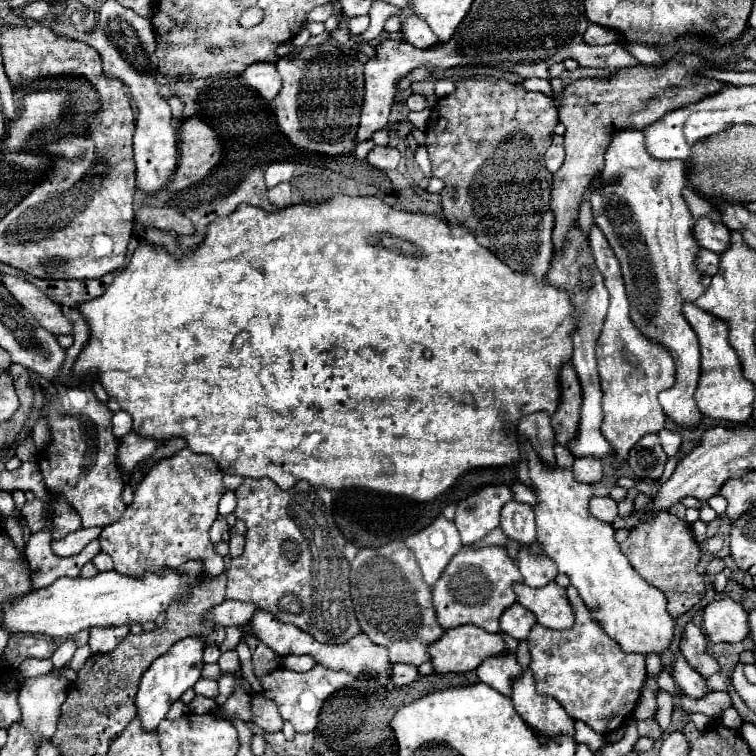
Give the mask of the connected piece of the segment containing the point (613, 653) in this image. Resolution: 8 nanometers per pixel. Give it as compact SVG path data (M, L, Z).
M572 585L566 587L566 593L576 621L564 631L546 629L538 623L532 627L528 635L532 655L530 669L536 677L538 693L552 695L572 719L580 719L594 731L606 735L618 729L632 715L644 687L646 663L642 655L622 651L622 647L606 635Z

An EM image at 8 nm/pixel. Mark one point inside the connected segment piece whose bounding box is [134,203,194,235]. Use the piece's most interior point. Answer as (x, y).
(168, 218)

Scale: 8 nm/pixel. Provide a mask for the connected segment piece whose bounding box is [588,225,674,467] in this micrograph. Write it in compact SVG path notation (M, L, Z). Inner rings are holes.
M592 225L588 231L588 245L594 263L600 269L606 289L610 293L610 309L604 319L602 333L598 337L596 357L598 357L600 383L604 391L602 435L610 441L612 449L616 451L614 467L620 467L622 461L628 457L630 447L634 447L634 443L638 443L642 435L658 433L666 425L666 415L658 403L658 393L674 385L674 359L666 351L666 347L662 347L660 343L650 343L650 339L632 323L630 301L626 295L620 263L610 243L606 241L604 233L596 225ZM626 353L632 353L636 357L636 363L626 361Z

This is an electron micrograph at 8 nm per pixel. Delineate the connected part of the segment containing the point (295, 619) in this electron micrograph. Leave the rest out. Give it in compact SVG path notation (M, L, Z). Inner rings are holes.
M246 477L244 483L242 483L234 493L236 493L236 499L238 499L238 505L236 505L234 515L246 523L246 535L244 535L246 545L244 545L242 555L236 557L236 559L232 559L230 569L226 571L226 577L228 577L226 599L236 599L236 601L242 601L242 603L254 603L254 605L258 605L260 609L274 613L280 621L292 623L292 625L300 627L302 631L310 633L310 635L312 635L316 641L320 641L320 643L338 645L338 643L350 641L354 635L358 635L358 633L360 633L360 625L358 625L358 619L356 619L356 615L354 615L354 605L352 605L352 599L350 599L350 581L348 581L350 565L348 565L348 561L344 559L344 553L342 553L342 549L344 549L344 545L346 545L346 539L342 537L342 533L338 531L338 527L336 527L336 523L334 523L334 519L332 519L332 493L330 493L328 489L324 489L324 487L314 487L314 485L310 485L308 481L298 481L292 489L284 491L284 489L280 489L274 481L270 481L270 479L266 479L266 477L264 477L264 479L250 479L250 477Z

